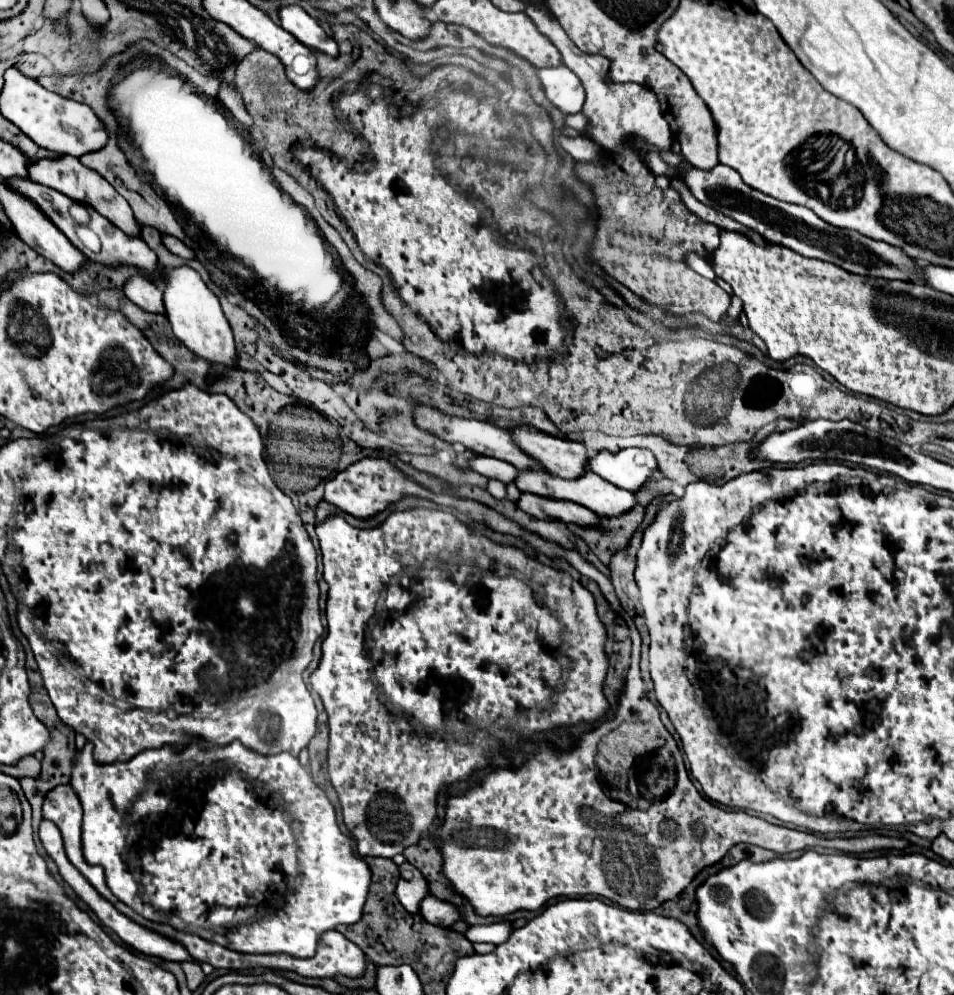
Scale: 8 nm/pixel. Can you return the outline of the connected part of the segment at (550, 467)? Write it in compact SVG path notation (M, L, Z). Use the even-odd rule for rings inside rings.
M521 426L509 430L517 444L535 460L539 460L547 472L559 478L581 478L589 470L589 454L583 444L561 440L543 434L531 426Z

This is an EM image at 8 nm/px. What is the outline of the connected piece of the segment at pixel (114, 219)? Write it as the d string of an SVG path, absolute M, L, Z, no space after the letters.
M61 156L57 160L37 160L29 168L29 176L31 176L33 182L39 182L43 186L49 186L49 188L53 188L57 192L63 192L65 196L69 196L71 200L75 200L79 204L85 204L85 206L95 208L103 218L107 218L113 226L117 226L127 236L135 238L135 236L141 234L141 226L135 220L133 210L127 204L127 200L103 176L99 176L95 170L85 168L77 158L73 158L73 156Z

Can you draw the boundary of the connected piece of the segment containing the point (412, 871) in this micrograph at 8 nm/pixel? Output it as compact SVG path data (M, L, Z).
M403 862L399 866L399 882L395 888L395 896L401 902L401 906L409 912L409 914L417 914L419 902L429 894L427 882L421 876L421 872L411 866L409 862Z

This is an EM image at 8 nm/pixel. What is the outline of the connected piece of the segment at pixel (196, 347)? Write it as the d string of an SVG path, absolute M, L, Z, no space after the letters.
M165 268L165 280L163 280L163 292L165 292L165 308L167 318L173 326L175 336L199 358L225 366L235 368L237 366L237 348L233 340L233 330L221 310L219 298L205 286L201 276L193 268Z

